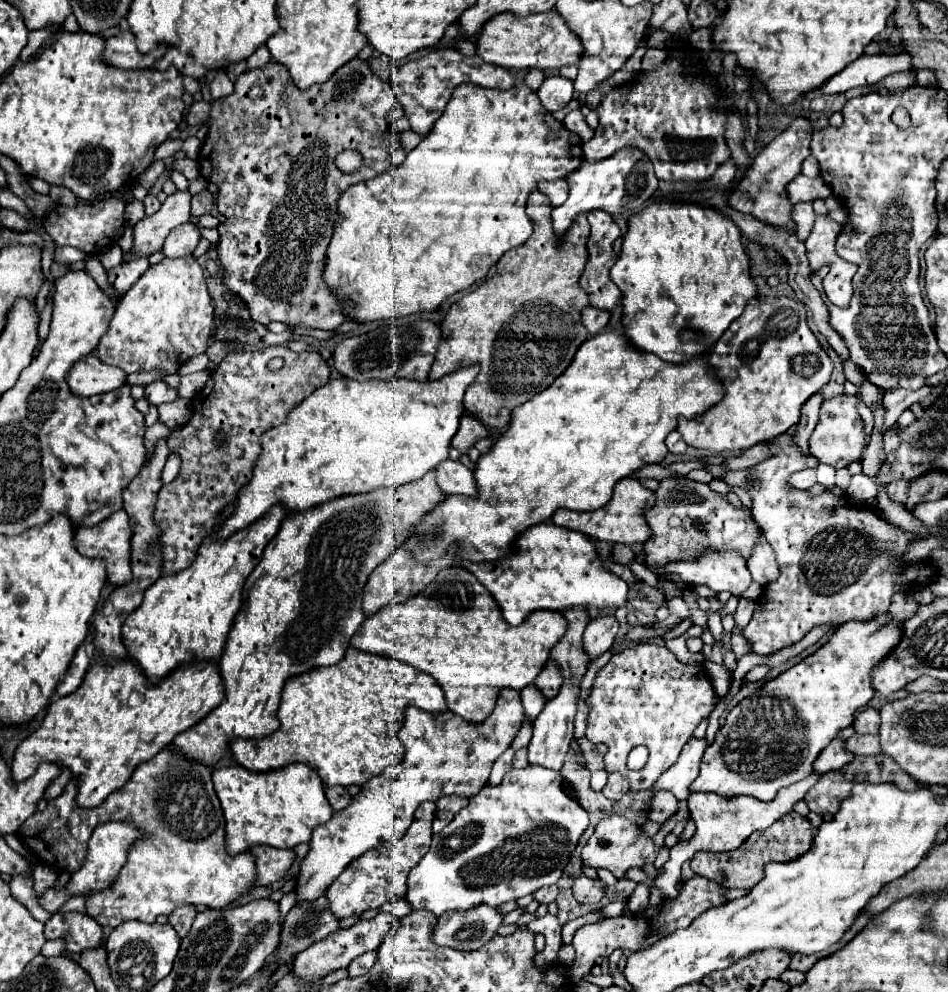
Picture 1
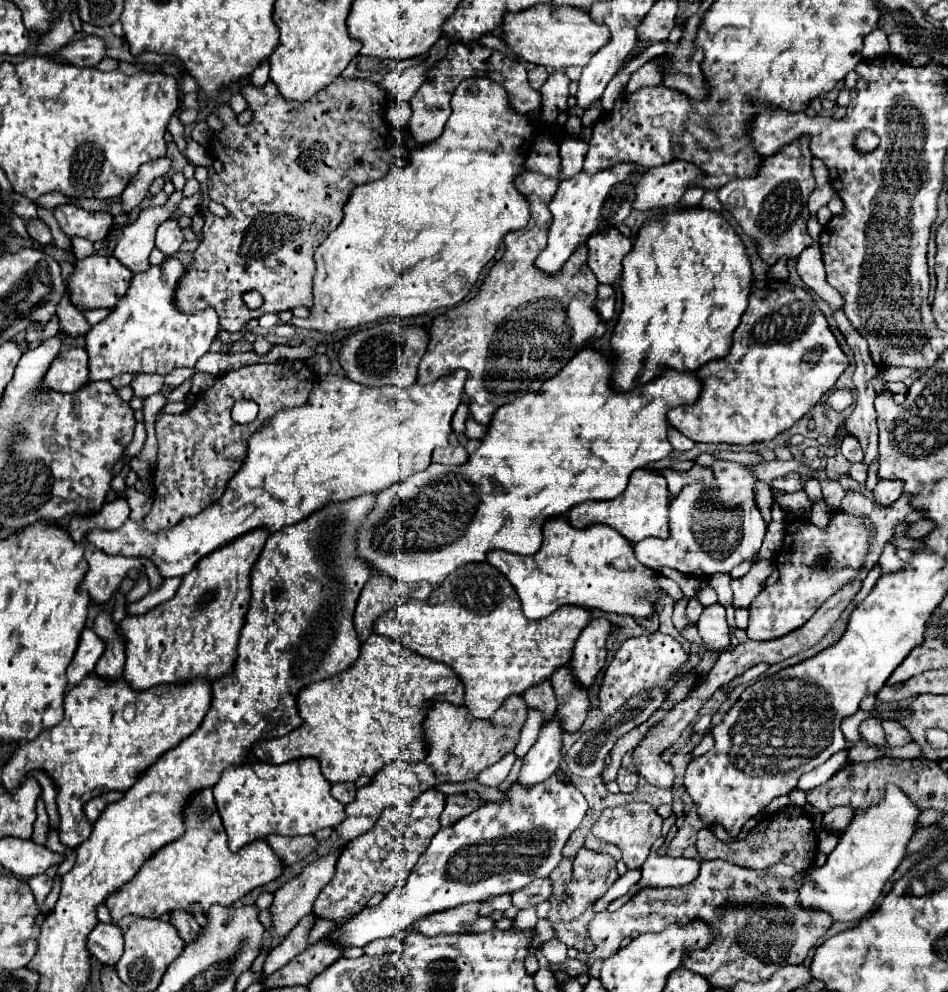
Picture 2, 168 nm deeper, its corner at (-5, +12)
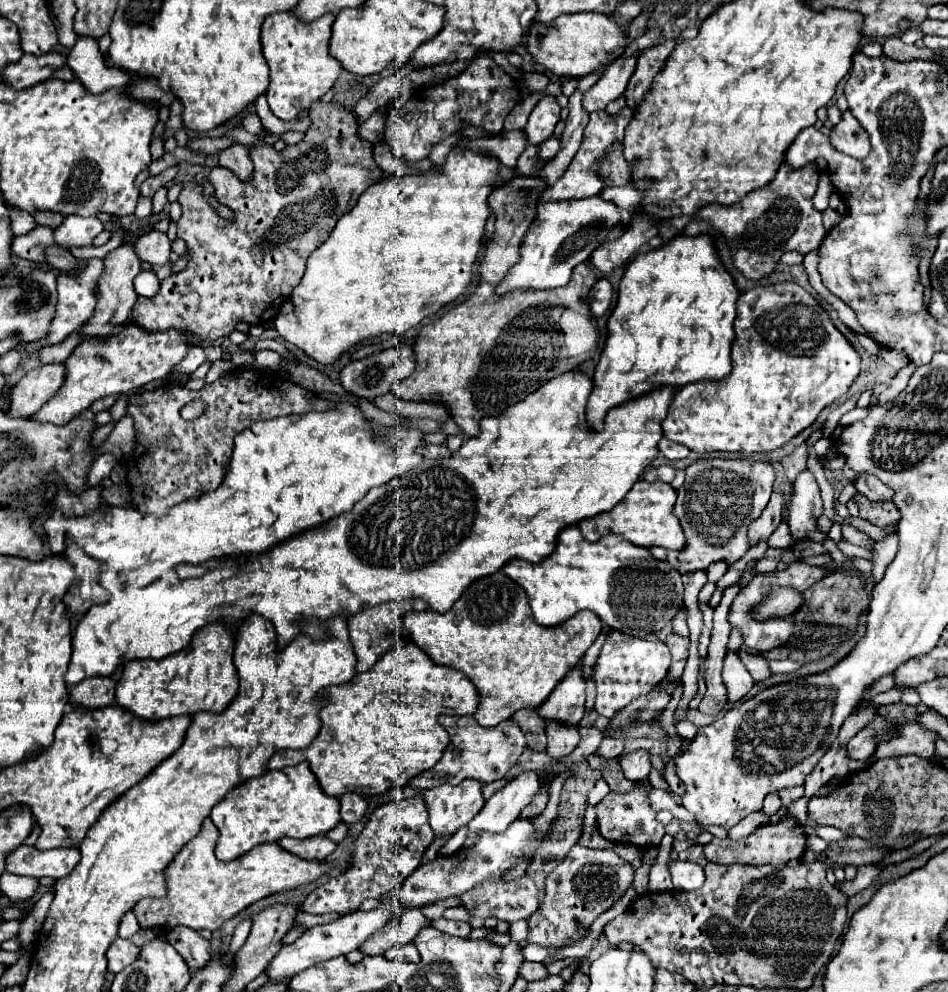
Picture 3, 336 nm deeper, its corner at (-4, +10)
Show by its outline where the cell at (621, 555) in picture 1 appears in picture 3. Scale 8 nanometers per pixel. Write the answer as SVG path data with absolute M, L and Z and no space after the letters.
M682 607L682 609L678 611L678 615L676 615L676 619L672 621L672 629L674 629L674 633L678 633L678 635L682 635L682 637L688 637L686 613L688 613L688 609L686 609L686 607Z

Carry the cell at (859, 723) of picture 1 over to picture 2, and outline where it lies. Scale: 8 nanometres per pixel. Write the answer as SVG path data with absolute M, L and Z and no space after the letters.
M875 717L865 719L859 725L859 735L861 735L861 741L863 743L869 743L869 745L885 745L885 733L883 733L881 721L875 719Z

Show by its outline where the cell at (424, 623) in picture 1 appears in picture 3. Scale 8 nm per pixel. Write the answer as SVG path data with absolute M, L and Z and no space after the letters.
M498 571L468 585L446 613L432 609L406 613L404 627L434 663L458 669L474 683L480 695L474 719L482 727L494 727L522 707L540 707L556 683L582 661L586 649L600 635L602 621L586 611L570 617L566 625L542 629L532 619L524 589Z

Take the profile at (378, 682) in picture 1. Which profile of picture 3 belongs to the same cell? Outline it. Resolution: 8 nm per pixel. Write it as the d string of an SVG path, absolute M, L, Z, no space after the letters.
M398 643L392 649L388 649L370 671L358 673L350 683L338 687L330 685L330 689L322 689L316 701L320 703L322 727L314 737L314 741L306 749L284 749L274 753L272 759L268 761L268 767L284 769L308 761L312 773L316 775L326 795L340 797L342 793L358 793L364 797L364 795L380 795L394 787L406 787L406 783L412 777L416 777L426 769L432 769L450 743L448 733L438 723L438 715L442 713L472 715L478 707L478 691L464 673L452 667L436 665L414 643Z

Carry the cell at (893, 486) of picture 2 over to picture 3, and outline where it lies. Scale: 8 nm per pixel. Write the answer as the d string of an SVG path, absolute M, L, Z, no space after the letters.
M856 495L856 499L860 505L860 517L870 521L872 525L888 527L900 521L900 511L892 501L868 501L862 499L862 495Z

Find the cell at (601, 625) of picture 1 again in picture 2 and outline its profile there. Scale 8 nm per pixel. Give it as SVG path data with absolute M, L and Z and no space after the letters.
M591 619L591 623L583 629L579 643L575 643L575 655L571 659L571 673L579 681L581 687L589 689L605 667L607 649L605 641L611 631L611 623L607 619Z

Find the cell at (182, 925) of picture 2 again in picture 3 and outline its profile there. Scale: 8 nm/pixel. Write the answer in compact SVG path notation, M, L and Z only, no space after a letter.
M182 925L178 929L172 929L168 933L168 941L184 957L184 961L190 967L190 971L200 969L210 959L210 951L212 951L210 949L210 941L202 939L198 935L198 931L192 931L190 927Z

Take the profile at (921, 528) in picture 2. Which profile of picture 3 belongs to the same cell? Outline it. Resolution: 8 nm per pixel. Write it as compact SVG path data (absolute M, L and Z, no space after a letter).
M896 533L888 535L886 539L876 541L876 545L874 545L874 559L872 559L872 563L874 563L874 569L872 569L874 581L882 579L884 571L886 571L886 567L890 563L890 557L894 557L896 551L898 551L898 535Z

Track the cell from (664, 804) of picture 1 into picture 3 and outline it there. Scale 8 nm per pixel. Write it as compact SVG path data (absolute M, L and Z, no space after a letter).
M638 749L632 753L620 755L620 765L622 765L622 773L626 775L626 779L642 781L650 775L650 769L652 769L650 753L646 749Z

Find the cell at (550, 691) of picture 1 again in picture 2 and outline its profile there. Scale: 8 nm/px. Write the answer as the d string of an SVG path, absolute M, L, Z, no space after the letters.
M543 683L543 687L531 687L531 691L527 691L527 695L523 695L523 701L529 709L537 709L543 715L543 723L551 721L555 717L555 709L557 709L557 699L553 693L551 683Z

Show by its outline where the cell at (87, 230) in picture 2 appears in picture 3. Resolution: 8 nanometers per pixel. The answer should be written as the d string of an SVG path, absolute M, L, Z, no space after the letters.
M64 217L64 221L54 229L56 245L64 249L72 247L88 247L92 245L94 237L104 229L98 217Z

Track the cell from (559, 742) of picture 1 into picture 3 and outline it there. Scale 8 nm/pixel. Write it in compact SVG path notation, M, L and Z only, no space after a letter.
M524 771L516 779L508 781L500 791L496 791L482 811L468 823L470 833L466 837L466 847L474 845L478 831L492 831L500 833L504 831L518 815L520 811L536 797L536 793L542 789L542 777L538 771Z

